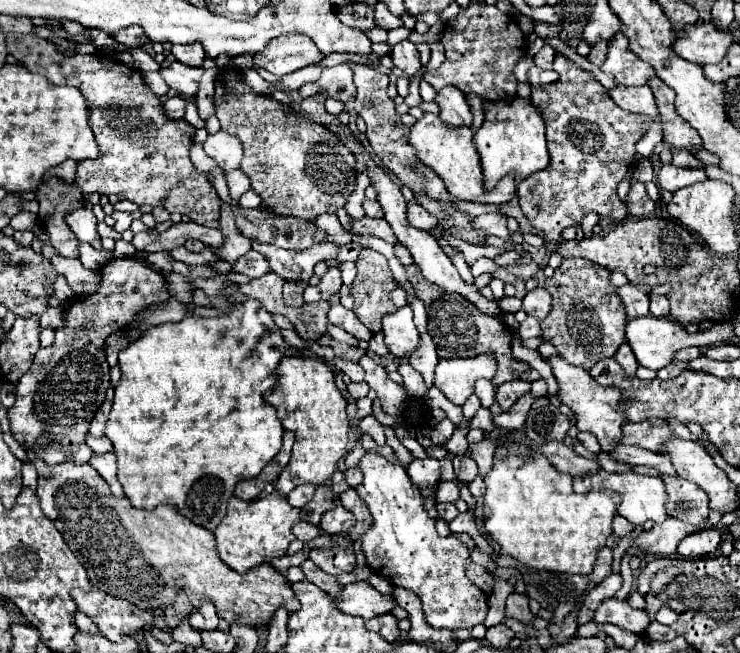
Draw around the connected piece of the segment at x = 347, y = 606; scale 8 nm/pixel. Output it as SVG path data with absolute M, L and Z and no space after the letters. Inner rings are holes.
M354 582L344 586L342 596L334 602L342 612L360 616L364 620L388 614L396 606L392 596L378 592L370 582Z

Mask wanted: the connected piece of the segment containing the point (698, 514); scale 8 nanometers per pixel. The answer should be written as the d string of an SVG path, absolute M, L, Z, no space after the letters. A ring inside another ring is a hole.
M662 476L668 495L666 509L672 518L686 520L692 526L708 518L708 494L680 476Z

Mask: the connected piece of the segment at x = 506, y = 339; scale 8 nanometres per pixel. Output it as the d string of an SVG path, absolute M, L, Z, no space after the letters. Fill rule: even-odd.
M444 292L438 300L434 300L434 304L428 310L428 334L432 336L438 358L470 358L470 356L478 356L484 352L492 354L498 362L498 372L492 378L492 386L496 386L496 388L504 382L518 380L522 372L530 370L528 362L516 360L512 356L510 328L500 320L494 320L490 316L482 316L482 312L478 312L474 308L474 304L470 304L468 300L462 300L462 296L454 296L454 294Z

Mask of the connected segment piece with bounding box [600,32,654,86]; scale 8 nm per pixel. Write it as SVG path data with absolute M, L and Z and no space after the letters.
M618 32L614 44L608 46L608 58L600 70L614 74L616 86L646 86L654 76L654 68L628 50L628 40L622 36L622 32Z

